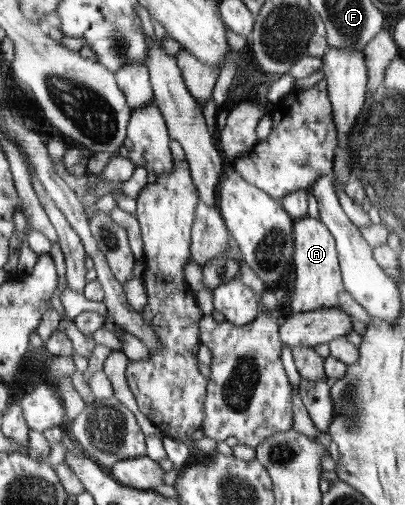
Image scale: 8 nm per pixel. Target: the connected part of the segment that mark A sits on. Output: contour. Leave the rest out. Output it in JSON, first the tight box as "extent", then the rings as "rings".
{"extent":[291,215,370,323],"rings":[[[309,215],[295,219],[294,225],[295,253],[295,285],[291,295],[293,313],[305,313],[317,309],[339,308],[363,323],[369,321],[370,315],[362,305],[353,301],[353,296],[346,289],[342,279],[341,262],[338,260],[337,242],[334,235],[321,219]]]}

